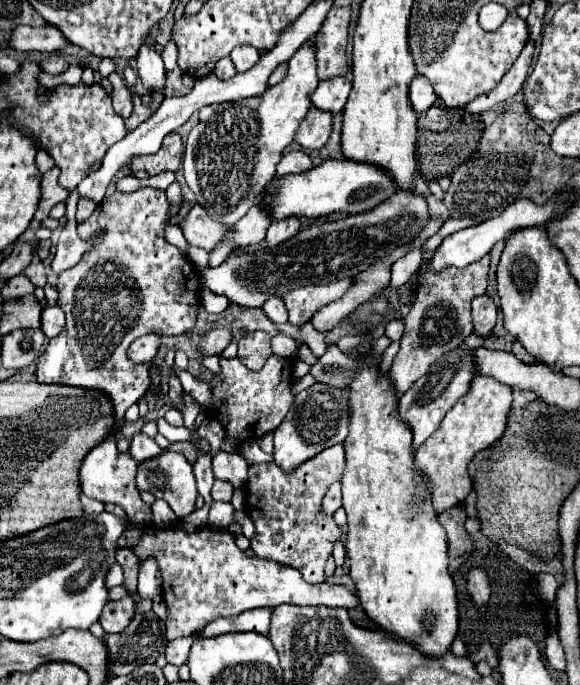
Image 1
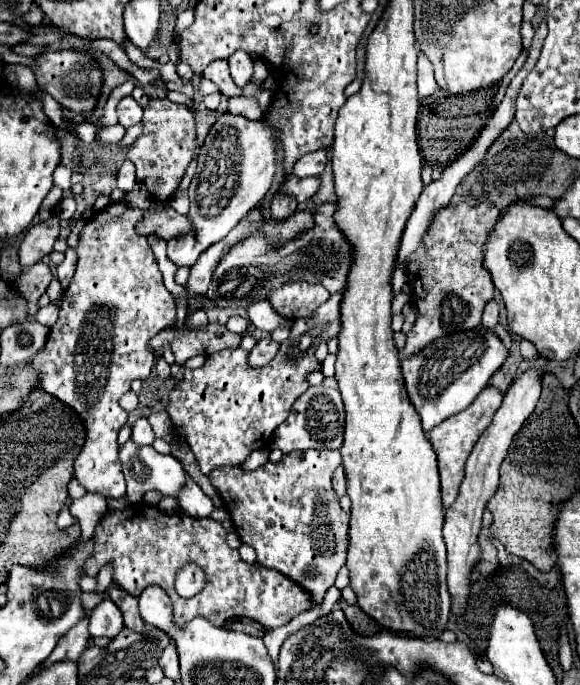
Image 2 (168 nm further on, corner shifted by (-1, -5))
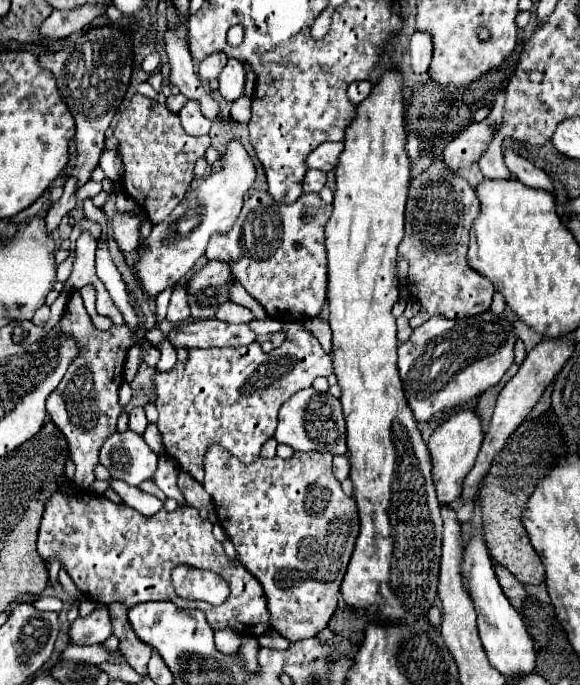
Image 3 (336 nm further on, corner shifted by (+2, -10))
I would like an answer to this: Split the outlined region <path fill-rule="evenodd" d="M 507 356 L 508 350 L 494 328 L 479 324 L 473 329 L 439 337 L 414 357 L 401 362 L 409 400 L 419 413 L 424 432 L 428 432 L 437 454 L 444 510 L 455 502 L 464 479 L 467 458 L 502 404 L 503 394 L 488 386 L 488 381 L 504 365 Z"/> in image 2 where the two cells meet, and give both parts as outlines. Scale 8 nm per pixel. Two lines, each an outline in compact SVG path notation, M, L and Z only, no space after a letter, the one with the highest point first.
M479 324L473 329L458 330L439 337L438 340L425 345L414 357L402 360L401 366L406 391L416 413L419 413L424 432L430 432L450 415L469 407L479 393L482 393L483 389L488 386L488 381L491 380L493 374L504 365L507 356L508 350L495 333L494 328L484 328L484 325Z
M487 386L482 393L471 402L469 407L462 409L459 413L450 415L428 432L435 454L437 454L438 468L440 473L440 489L444 510L447 510L455 502L461 483L464 479L464 467L467 458L475 447L482 433L491 425L493 416L502 404L503 394L495 387Z

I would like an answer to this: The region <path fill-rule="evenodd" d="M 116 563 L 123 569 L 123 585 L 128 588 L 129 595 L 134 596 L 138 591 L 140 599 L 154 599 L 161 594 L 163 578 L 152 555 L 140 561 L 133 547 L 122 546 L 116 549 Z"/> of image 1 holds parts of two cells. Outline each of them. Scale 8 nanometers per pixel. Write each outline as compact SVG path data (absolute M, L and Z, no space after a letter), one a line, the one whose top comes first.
M122 546L116 549L116 563L121 566L125 580L123 585L128 588L129 595L134 596L137 592L137 577L139 574L138 556L135 556L133 547Z
M152 555L139 562L139 574L137 577L137 591L140 599L154 599L161 594L163 578L157 560Z

